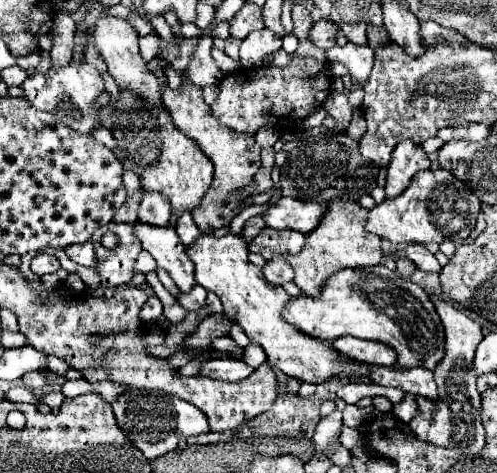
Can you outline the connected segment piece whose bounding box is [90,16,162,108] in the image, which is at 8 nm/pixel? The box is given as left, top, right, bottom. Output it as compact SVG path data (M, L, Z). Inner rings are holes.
M106 16L96 24L96 30L92 32L92 42L96 44L96 48L100 50L100 54L104 54L104 60L108 64L108 74L116 80L118 86L122 86L124 90L148 100L154 108L162 106L162 90L158 84L158 78L148 72L146 62L142 60L140 52L138 52L138 34L134 32L134 28L126 22L126 18L116 18L116 16Z

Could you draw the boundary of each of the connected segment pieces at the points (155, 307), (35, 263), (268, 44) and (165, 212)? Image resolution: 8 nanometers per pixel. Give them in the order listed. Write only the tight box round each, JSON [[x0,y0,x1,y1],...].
[[138,296,162,324],[32,254,60,276],[240,28,282,68],[138,192,170,226]]

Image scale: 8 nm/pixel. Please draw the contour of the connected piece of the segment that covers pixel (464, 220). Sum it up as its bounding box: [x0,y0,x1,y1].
[366,168,480,244]

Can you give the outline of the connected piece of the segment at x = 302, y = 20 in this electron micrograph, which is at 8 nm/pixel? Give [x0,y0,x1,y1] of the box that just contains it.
[292,2,314,42]

